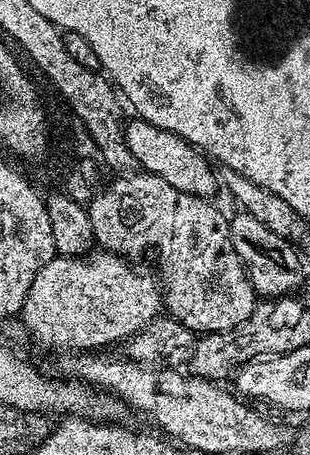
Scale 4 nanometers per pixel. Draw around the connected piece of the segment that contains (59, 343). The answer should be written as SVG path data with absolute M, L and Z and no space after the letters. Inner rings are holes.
M105 252L81 258L55 256L36 272L20 321L36 341L58 350L98 352L106 348L102 346L121 343L143 330L164 310L159 283L130 266L133 265L127 259Z

